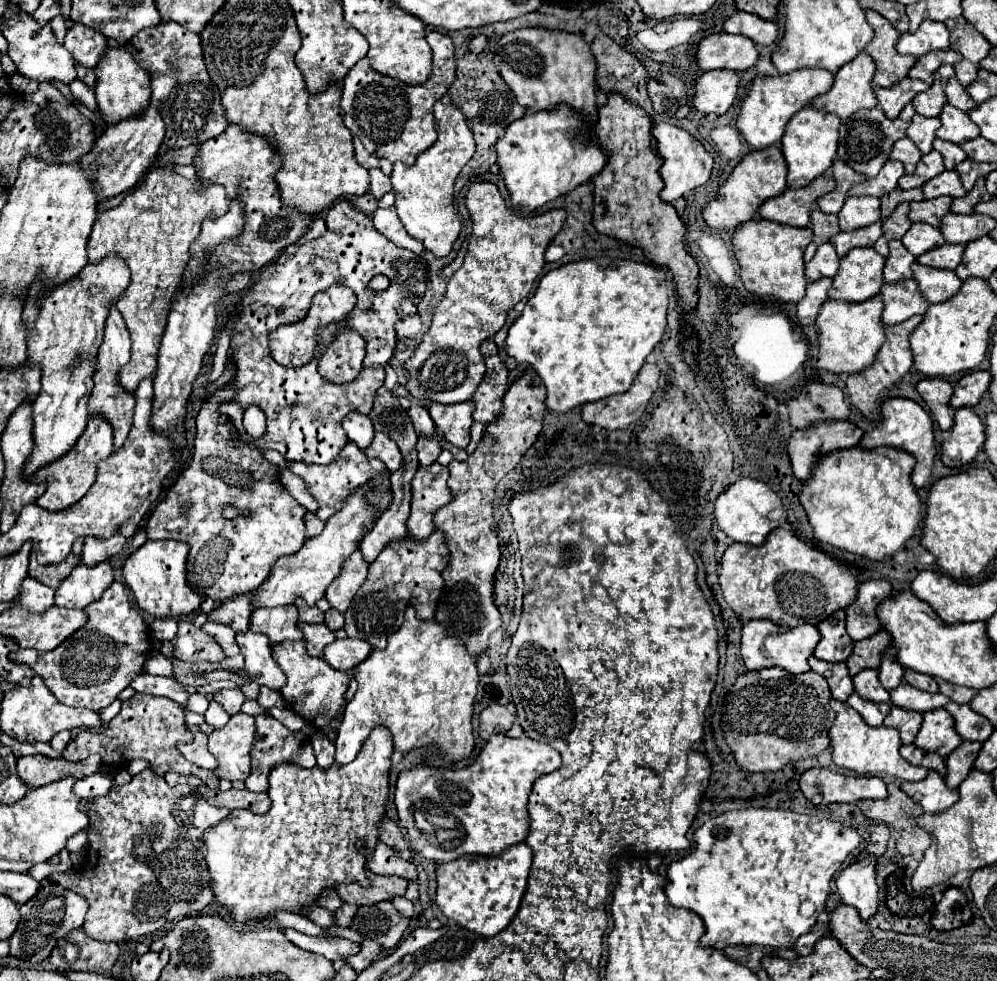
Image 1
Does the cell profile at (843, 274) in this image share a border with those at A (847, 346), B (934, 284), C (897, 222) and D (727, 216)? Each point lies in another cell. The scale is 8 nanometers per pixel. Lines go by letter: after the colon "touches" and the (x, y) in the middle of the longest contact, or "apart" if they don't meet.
A: touches (853, 301)
B: apart
C: touches (878, 252)
D: apart

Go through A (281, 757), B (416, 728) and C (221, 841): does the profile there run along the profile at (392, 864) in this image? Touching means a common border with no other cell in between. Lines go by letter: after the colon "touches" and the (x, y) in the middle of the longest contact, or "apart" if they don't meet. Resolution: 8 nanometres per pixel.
A: apart
B: apart
C: touches (367, 861)

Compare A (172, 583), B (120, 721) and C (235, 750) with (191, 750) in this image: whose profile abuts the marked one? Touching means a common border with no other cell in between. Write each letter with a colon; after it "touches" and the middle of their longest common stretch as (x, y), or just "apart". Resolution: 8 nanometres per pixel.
A: apart
B: touches (184, 756)
C: touches (211, 753)

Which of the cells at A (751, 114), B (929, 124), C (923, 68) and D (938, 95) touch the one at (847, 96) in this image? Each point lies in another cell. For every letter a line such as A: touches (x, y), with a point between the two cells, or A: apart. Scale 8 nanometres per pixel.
A: touches (828, 88)
B: apart
C: apart
D: apart

